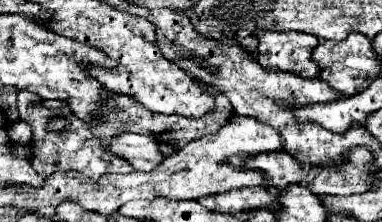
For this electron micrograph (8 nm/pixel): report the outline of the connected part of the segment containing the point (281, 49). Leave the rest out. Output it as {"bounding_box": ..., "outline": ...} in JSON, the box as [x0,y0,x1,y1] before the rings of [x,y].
{"bounding_box":[256,33,320,79],"outline":[[[262,33],[260,35],[260,45],[258,45],[258,53],[256,53],[256,61],[264,67],[264,69],[278,69],[278,71],[288,71],[288,73],[296,73],[300,77],[307,79],[319,78],[320,69],[312,59],[312,51],[316,49],[319,41],[314,35],[308,33]]]}

